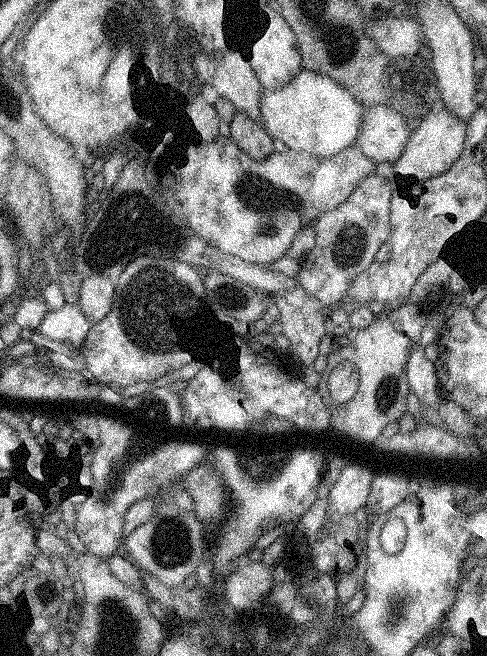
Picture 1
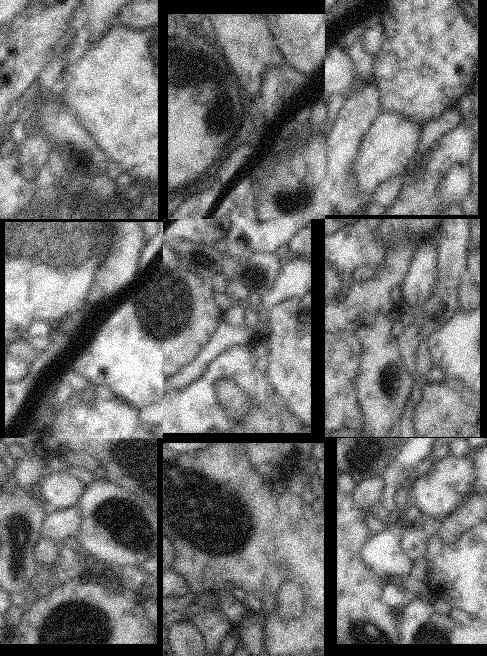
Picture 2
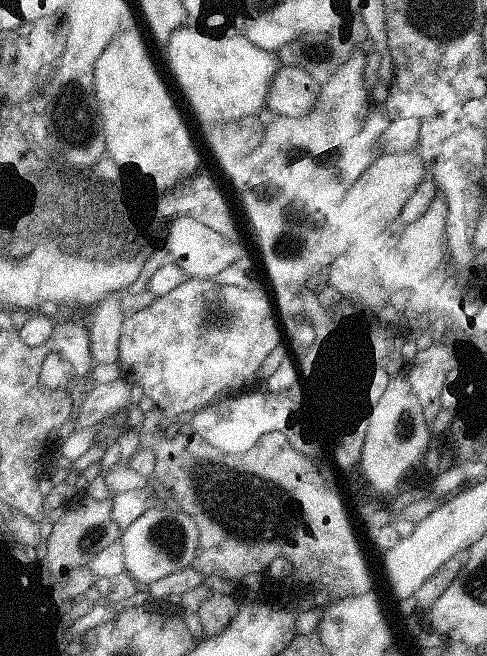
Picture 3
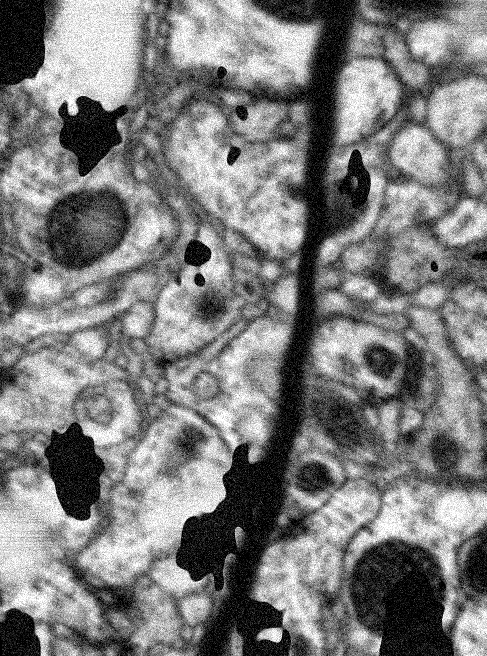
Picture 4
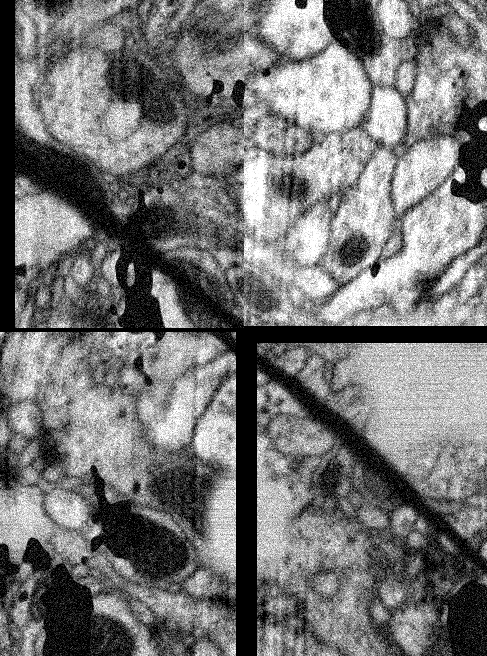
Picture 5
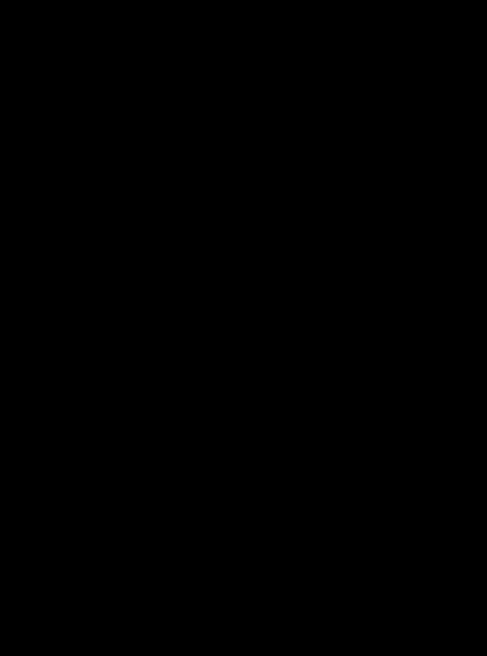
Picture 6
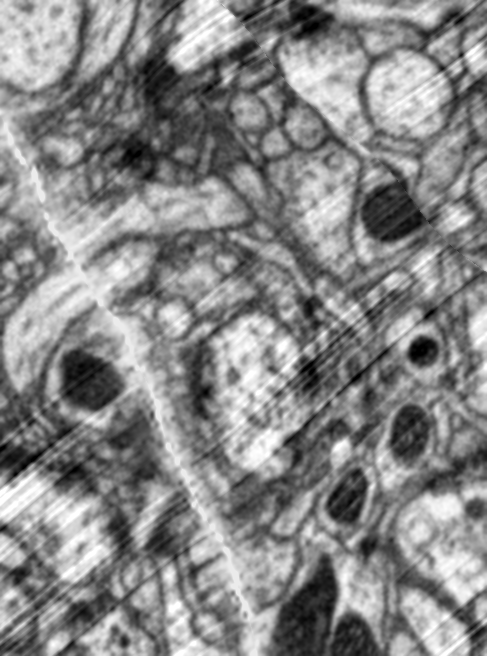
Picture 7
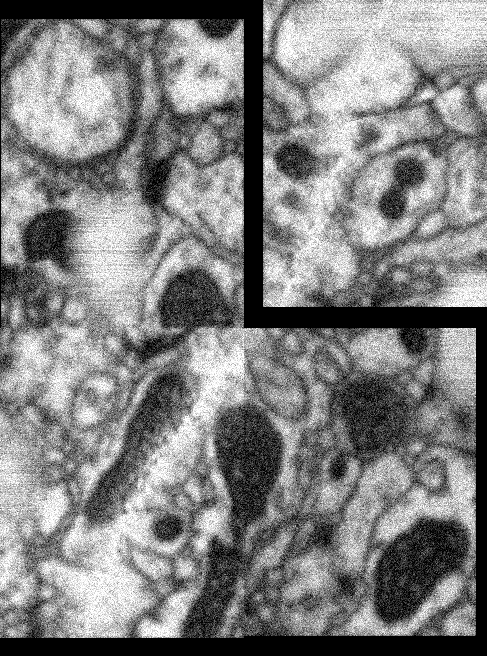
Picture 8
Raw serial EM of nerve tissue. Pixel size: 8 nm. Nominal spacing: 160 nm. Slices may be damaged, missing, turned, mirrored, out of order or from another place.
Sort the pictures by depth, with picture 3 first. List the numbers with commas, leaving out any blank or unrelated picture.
3, 2, 5, 1, 8, 4, 7

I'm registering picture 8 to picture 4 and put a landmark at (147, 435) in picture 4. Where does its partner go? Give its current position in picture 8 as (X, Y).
(132, 410)

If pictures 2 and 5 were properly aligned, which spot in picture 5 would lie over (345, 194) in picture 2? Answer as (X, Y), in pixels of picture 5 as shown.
(364, 236)

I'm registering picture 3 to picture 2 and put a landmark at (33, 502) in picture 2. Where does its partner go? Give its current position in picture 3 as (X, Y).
(90, 531)

